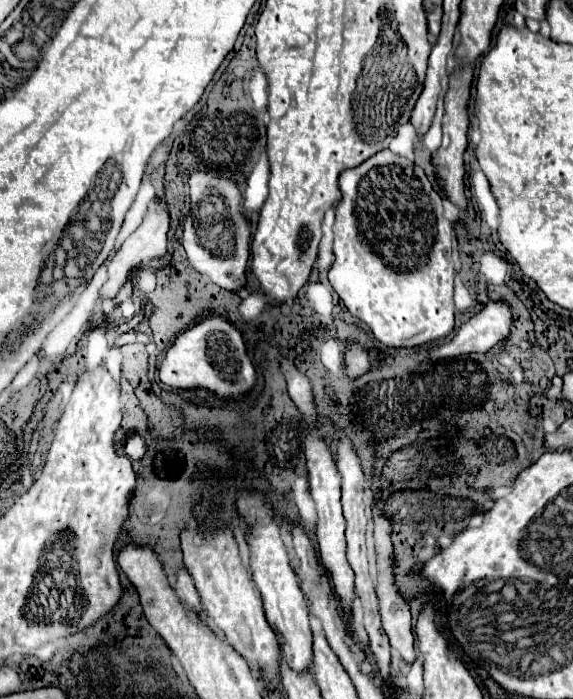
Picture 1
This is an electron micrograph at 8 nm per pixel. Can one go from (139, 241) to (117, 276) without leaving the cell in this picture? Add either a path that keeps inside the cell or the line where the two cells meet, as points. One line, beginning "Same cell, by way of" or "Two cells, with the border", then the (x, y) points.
Same cell, by way of (128, 259)

